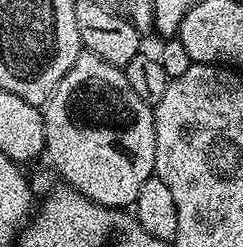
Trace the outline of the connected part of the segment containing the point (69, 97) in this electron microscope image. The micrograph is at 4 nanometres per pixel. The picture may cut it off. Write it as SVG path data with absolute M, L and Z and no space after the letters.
M83 50L76 57L72 69L64 73L60 85L56 85L52 97L44 104L42 120L45 154L50 155L51 165L66 178L63 180L69 186L94 203L115 209L129 208L140 193L140 185L144 185L144 181L154 174L156 129L151 104L140 101L132 85L128 85L123 68L96 57L91 51Z

